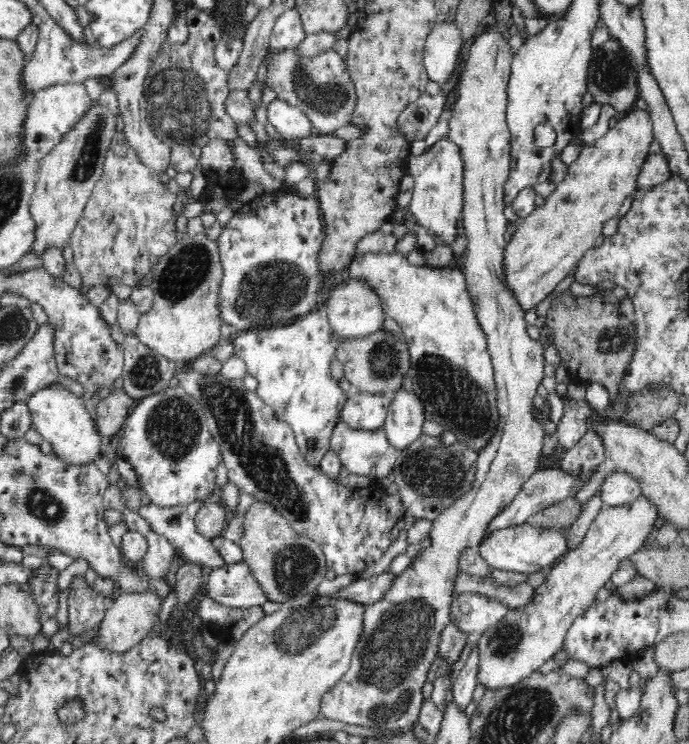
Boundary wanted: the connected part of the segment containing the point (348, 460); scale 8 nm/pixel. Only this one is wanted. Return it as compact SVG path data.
M340 408L340 413L338 413L329 444L332 449L338 453L342 464L348 468L350 472L354 472L354 474L362 476L368 476L372 480L379 481L385 477L389 478L392 475L395 462L399 458L398 450L389 443L386 433L382 428L377 431L359 432L356 429L350 427L350 424L348 424L348 422L342 418L341 410L342 408Z

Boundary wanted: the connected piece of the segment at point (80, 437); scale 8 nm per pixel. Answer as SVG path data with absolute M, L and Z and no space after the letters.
M60 383L36 392L34 397L26 401L32 411L32 420L38 432L43 440L50 442L51 452L67 466L77 466L77 468L96 464L100 458L104 457L102 449L106 443L96 429L94 418L84 406L84 401L84 397L76 396Z

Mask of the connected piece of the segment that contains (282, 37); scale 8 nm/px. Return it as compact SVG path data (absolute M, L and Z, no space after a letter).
M290 9L283 12L275 20L270 35L270 47L275 49L298 49L308 35L298 9Z

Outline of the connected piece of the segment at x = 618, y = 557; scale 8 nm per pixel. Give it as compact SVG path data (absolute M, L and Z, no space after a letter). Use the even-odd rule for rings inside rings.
M643 496L634 500L632 504L622 507L605 506L585 533L582 543L572 550L560 563L547 571L546 580L534 588L534 594L526 604L516 607L501 621L500 625L486 630L480 637L480 683L489 688L504 688L520 682L521 678L528 676L531 672L538 670L544 662L555 658L563 647L563 640L567 631L589 606L596 601L599 591L608 580L619 570L620 564L631 558L642 549L643 542L652 530L657 516L653 506Z

